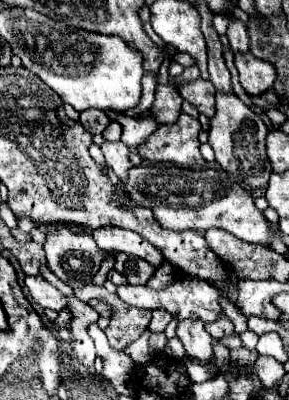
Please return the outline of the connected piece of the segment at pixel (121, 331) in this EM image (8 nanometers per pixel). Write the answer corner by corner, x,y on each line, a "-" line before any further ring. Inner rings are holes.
86,284
80,287
79,299
88,302
97,299
112,308
109,327
105,329
105,335
109,339
109,345
117,351
123,351
127,345
137,341
151,319
151,311
147,309
135,309
123,302
116,293
108,292
105,287
-
83,294
83,297
81,297

